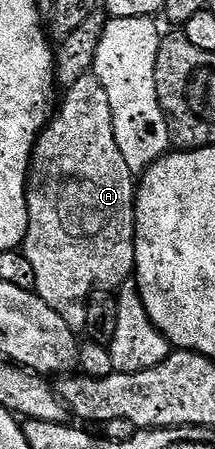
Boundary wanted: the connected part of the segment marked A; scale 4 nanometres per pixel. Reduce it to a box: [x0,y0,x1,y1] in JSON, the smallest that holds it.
[21,74,136,333]

